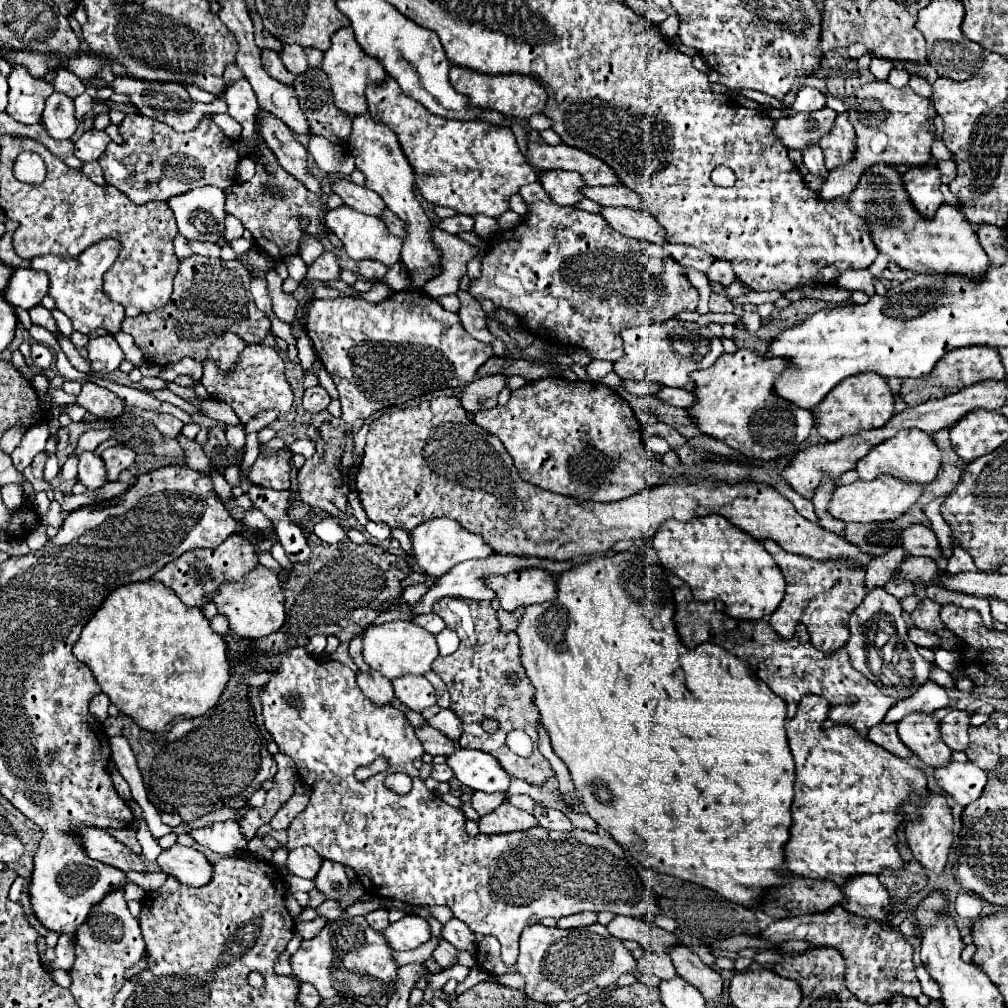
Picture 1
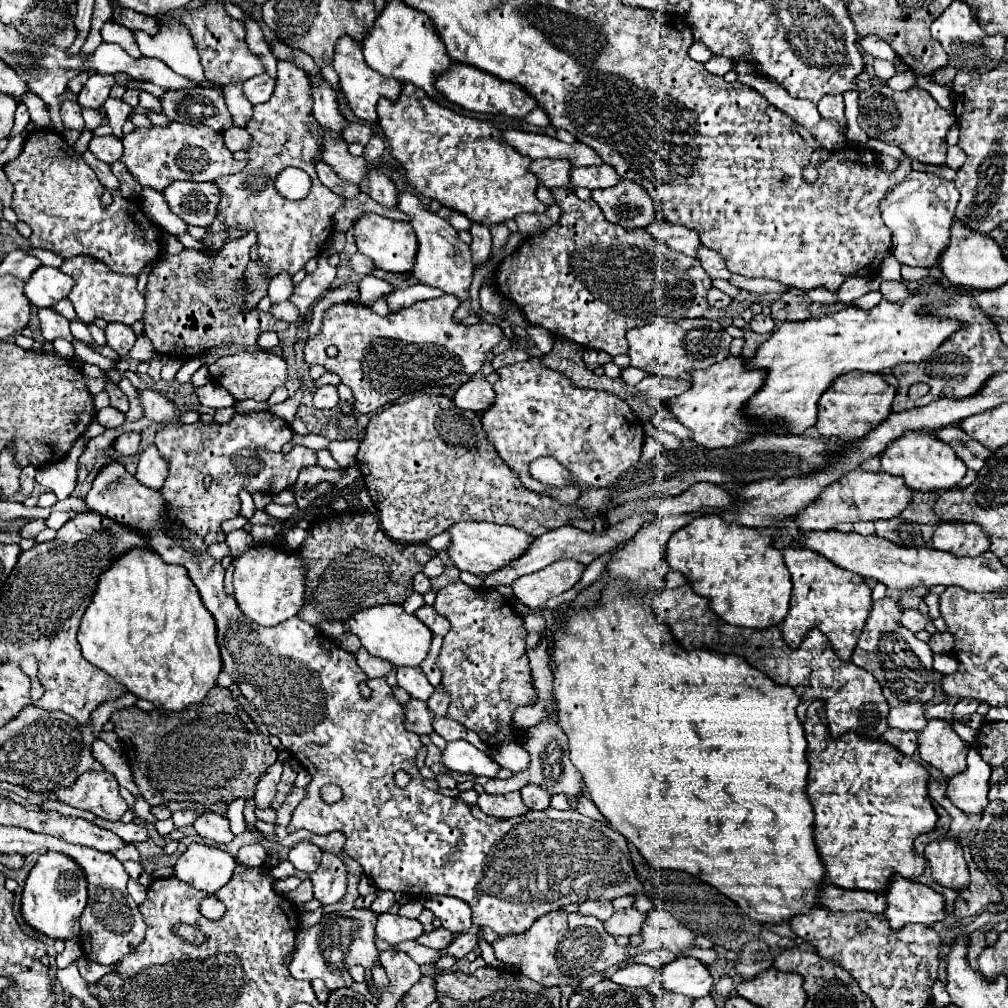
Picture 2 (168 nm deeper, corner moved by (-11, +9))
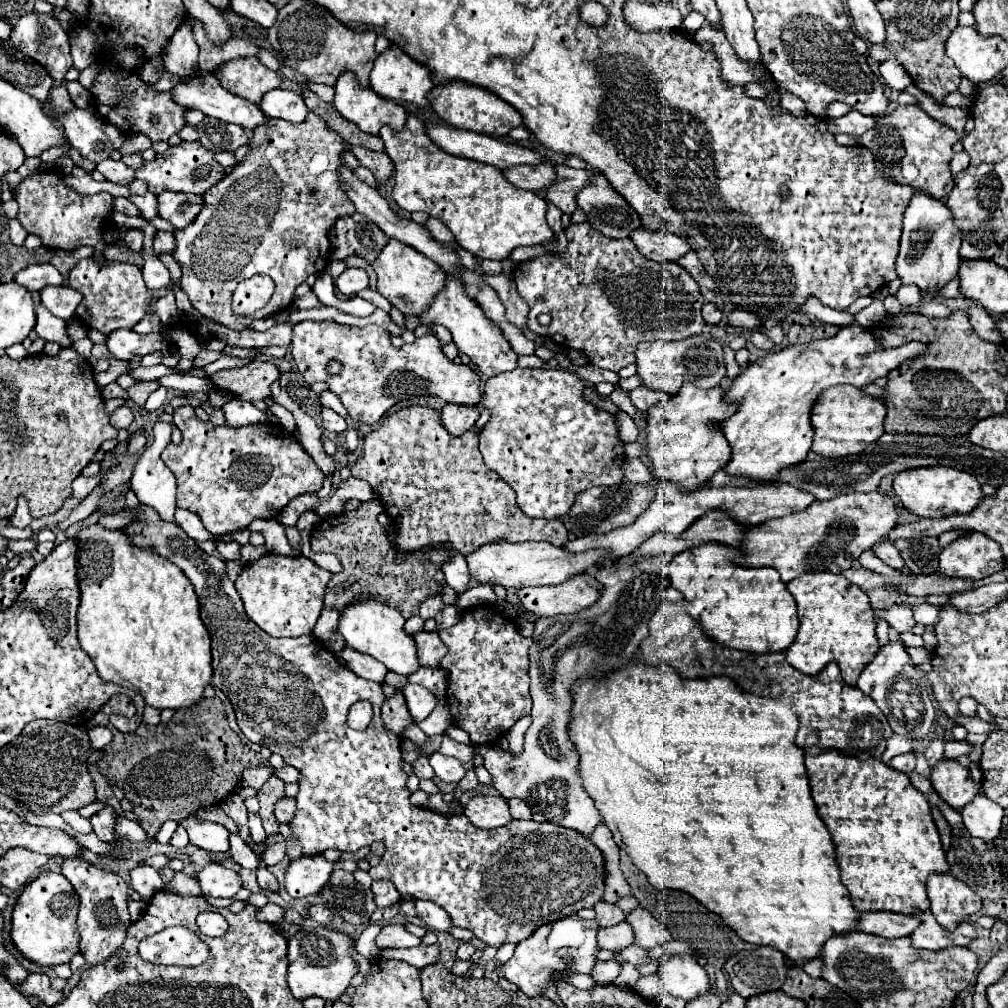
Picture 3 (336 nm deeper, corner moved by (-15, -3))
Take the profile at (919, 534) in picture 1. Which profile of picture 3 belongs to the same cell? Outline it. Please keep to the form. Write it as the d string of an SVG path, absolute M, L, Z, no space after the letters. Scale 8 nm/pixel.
M980 532L954 540L940 554L940 574L948 578L980 580L1000 570L1004 570L1000 544Z

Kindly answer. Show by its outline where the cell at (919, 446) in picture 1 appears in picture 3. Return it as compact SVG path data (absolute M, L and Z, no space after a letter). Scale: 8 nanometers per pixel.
M948 466L898 472L894 476L894 492L904 508L918 518L946 518L950 514L970 514L984 500L982 484L972 474Z

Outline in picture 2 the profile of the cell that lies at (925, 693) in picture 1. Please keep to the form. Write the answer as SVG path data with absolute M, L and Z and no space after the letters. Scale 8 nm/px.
M898 704L894 708L890 708L888 714L888 726L892 728L900 728L900 730L914 730L920 732L920 728L924 728L926 718L924 718L924 708L926 704Z

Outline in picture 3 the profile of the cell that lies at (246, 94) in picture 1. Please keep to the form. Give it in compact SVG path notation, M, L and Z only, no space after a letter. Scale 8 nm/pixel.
M272 90L260 102L260 110L270 118L282 118L292 124L300 124L308 116L308 106L302 96L292 90Z

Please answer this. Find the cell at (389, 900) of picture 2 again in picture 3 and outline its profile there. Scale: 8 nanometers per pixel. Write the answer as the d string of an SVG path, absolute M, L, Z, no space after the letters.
M374 880L372 882L372 892L374 892L374 900L376 900L378 908L394 906L400 900L400 894L390 880Z

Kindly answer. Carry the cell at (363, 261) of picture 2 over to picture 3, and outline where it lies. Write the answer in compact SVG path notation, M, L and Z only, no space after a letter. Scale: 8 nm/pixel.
M346 268L338 278L334 278L334 286L344 296L358 294L360 290L368 288L368 274L362 268Z

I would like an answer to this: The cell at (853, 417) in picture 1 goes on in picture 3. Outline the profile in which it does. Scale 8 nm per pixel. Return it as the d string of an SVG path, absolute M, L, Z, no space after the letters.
M830 386L816 398L810 412L810 424L814 428L812 452L824 458L844 458L848 454L860 454L868 444L876 442L884 434L884 404L880 398L872 398L854 386Z

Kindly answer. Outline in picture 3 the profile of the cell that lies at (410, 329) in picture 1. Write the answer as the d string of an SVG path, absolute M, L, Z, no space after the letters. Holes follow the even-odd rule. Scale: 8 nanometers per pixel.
M298 322L294 324L294 336L290 344L290 354L294 358L296 370L300 372L304 384L314 384L314 382L328 382L330 392L334 392L344 408L348 410L348 416L356 422L366 422L366 424L376 424L380 418L398 402L408 400L412 396L436 396L442 398L448 404L460 404L460 406L480 406L482 396L480 396L480 376L464 364L454 364L448 360L442 352L442 344L434 334L426 334L422 338L416 338L414 344L404 344L400 350L396 350L390 344L390 336L384 328L380 326L366 326L366 328L352 328L352 326L342 326L336 322ZM336 360L344 368L340 374L330 374L328 362Z

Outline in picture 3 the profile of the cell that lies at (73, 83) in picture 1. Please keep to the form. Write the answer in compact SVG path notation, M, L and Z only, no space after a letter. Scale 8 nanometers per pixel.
M66 82L66 90L78 108L92 108L92 94L80 82Z

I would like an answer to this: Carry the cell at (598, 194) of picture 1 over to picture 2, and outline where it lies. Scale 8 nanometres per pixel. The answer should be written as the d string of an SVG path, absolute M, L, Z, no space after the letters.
M602 164L598 168L572 168L572 184L574 184L574 188L578 188L578 186L584 186L588 190L612 188L620 180L622 178L608 164Z

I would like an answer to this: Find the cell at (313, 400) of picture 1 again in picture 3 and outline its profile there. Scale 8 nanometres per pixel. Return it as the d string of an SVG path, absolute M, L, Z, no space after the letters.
M322 408L322 424L326 430L334 432L334 434L344 434L346 432L346 420L342 416L338 416L334 410L330 408Z

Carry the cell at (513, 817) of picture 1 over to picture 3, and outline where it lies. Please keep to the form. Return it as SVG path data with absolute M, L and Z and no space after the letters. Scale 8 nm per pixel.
M482 792L470 798L470 802L464 808L464 814L476 828L482 830L500 828L512 820L506 800L502 796L494 796L492 792Z

